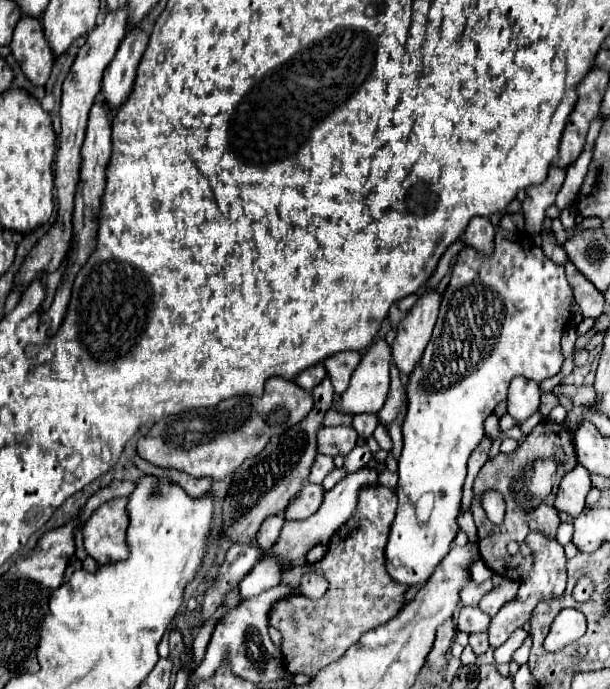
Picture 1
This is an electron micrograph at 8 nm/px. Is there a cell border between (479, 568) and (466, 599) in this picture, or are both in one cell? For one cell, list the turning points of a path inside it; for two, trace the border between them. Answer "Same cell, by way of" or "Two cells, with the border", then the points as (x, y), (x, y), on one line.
Two cells, with the border (469, 575), (471, 575), (472, 579), (476, 583), (485, 583), (485, 581), (491, 580)

